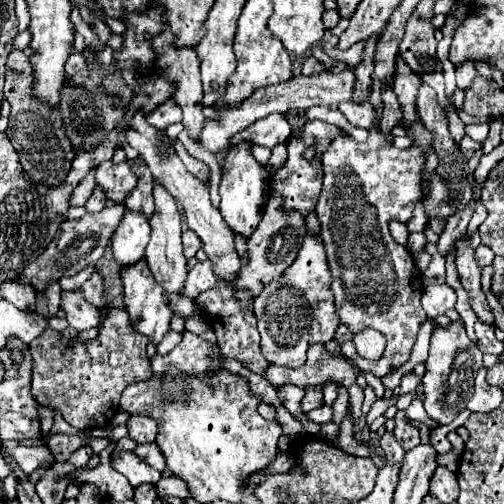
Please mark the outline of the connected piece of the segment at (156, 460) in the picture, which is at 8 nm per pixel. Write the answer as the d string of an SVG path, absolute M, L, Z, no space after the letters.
M155 442L141 444L141 446L137 446L133 452L135 452L141 460L145 460L149 466L153 466L155 470L159 470L159 472L163 472L163 470L167 468L167 464L165 464L165 456L163 456L163 452L157 448Z

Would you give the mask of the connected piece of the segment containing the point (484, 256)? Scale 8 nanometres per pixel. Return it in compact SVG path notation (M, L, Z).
M481 244L481 246L475 250L475 258L477 258L477 262L479 262L481 266L487 266L487 264L493 262L493 250L491 250L489 246Z

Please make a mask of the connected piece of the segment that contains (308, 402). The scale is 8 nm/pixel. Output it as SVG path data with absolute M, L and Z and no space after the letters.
M309 386L307 388L307 394L301 400L303 412L311 412L311 410L323 406L323 394L321 394L321 390L323 390L323 386Z

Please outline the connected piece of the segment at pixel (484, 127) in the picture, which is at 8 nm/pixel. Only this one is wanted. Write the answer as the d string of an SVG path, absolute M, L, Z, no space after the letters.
M483 122L483 124L467 124L465 126L465 134L477 142L485 142L487 134L489 134L489 124Z

